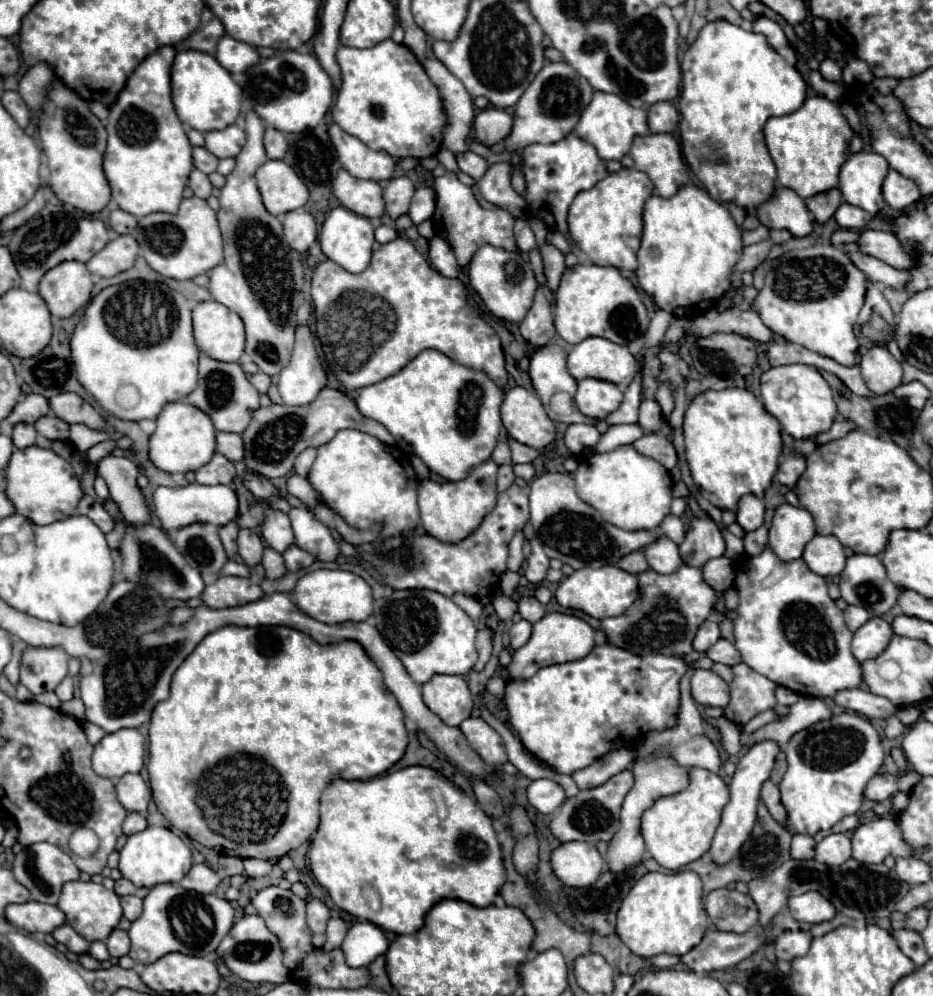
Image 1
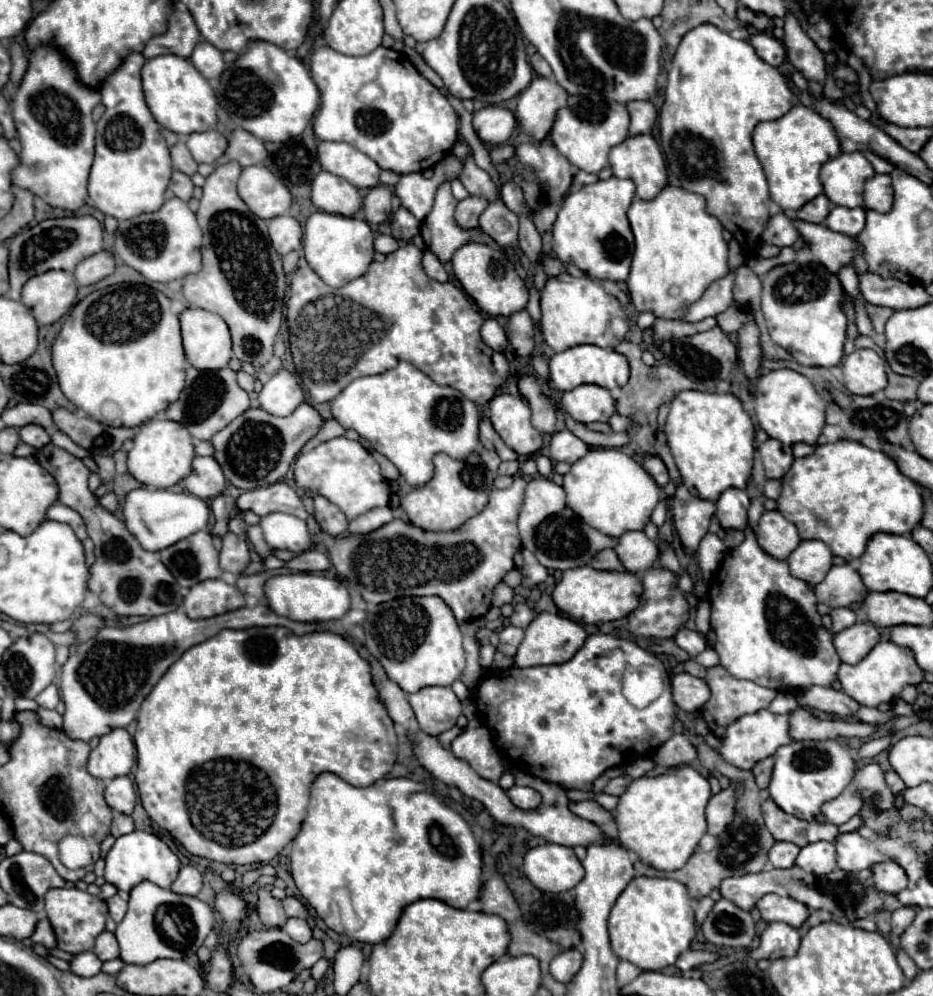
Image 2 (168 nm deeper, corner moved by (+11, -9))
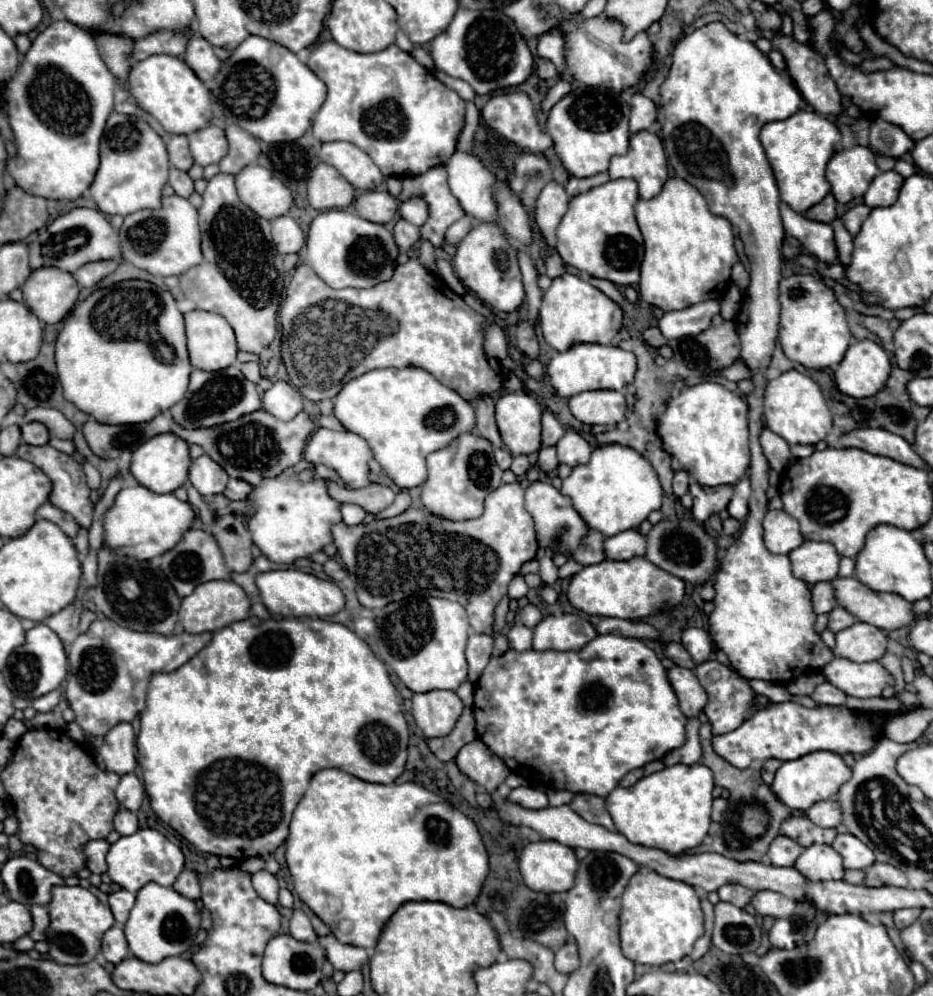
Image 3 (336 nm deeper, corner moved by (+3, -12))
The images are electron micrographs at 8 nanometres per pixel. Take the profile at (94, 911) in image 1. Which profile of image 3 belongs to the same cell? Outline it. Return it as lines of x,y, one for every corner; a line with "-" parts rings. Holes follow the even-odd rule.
80,885
52,887
52,899
48,903
48,913
50,913
50,925
46,929
46,943
50,945
48,955
58,965
90,963
100,951
102,935
114,925
110,907
102,903
90,889
84,889

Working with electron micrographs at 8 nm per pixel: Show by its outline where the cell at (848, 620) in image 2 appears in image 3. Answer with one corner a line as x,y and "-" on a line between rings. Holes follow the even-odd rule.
834,607
830,613
828,613
828,629
832,633
838,633
842,629
846,629
848,625
854,625
858,619
852,617
846,609
840,609
840,607

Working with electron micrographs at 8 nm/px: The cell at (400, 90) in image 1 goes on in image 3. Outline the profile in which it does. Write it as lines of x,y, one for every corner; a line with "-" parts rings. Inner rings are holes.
324,41
324,43
318,43
318,45
312,49
312,53
310,53
306,65
308,65
308,67
326,83
326,87
328,87
326,101
322,103
322,107
318,109
318,113
316,113
314,119
312,119
312,133
314,133
314,137
316,137
318,141
348,141
348,143
360,147
364,153
368,153
368,155
372,157
372,161
378,165
378,169
380,169
386,177
402,177
402,175
404,175
404,177
412,177
412,175
426,173
428,169
432,169
432,167
436,167
436,165
444,165
444,163
450,159
450,155
454,153
454,149
456,149
456,139
458,139
458,135
460,135
460,131
462,131
462,127
464,127
464,101
458,97
456,91
452,91
452,89
448,89
444,83
440,83
426,67
422,67
410,53
402,51
398,45
390,45
388,49
384,49
384,51
380,51
380,53
356,53
356,51
350,51
350,49
340,47
336,41

